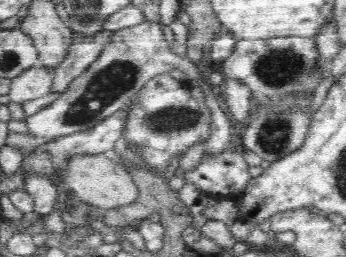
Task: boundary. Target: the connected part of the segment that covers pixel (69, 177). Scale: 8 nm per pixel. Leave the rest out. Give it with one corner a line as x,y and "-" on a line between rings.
104,153
71,156
63,170
62,188
71,190
79,200
100,210
107,211
129,205
138,196
139,188
126,166
104,157

